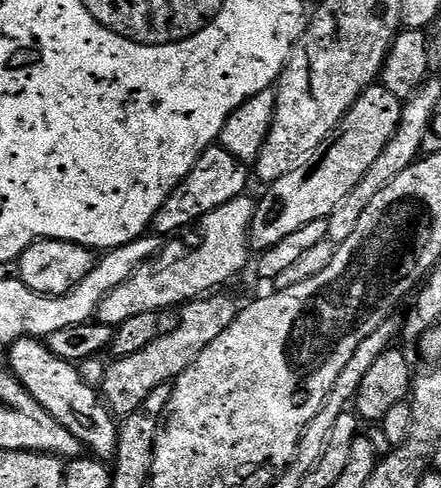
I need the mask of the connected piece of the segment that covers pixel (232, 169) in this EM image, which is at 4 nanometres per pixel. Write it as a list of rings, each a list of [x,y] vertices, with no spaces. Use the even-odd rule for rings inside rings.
[[[222,147],[204,149],[194,171],[173,190],[166,205],[160,209],[158,217],[153,222],[154,232],[159,234],[175,233],[183,228],[186,230],[198,223],[205,215],[217,211],[217,207],[225,207],[225,203],[244,196],[248,192],[247,173],[249,177],[248,166],[238,161],[227,149]]]

